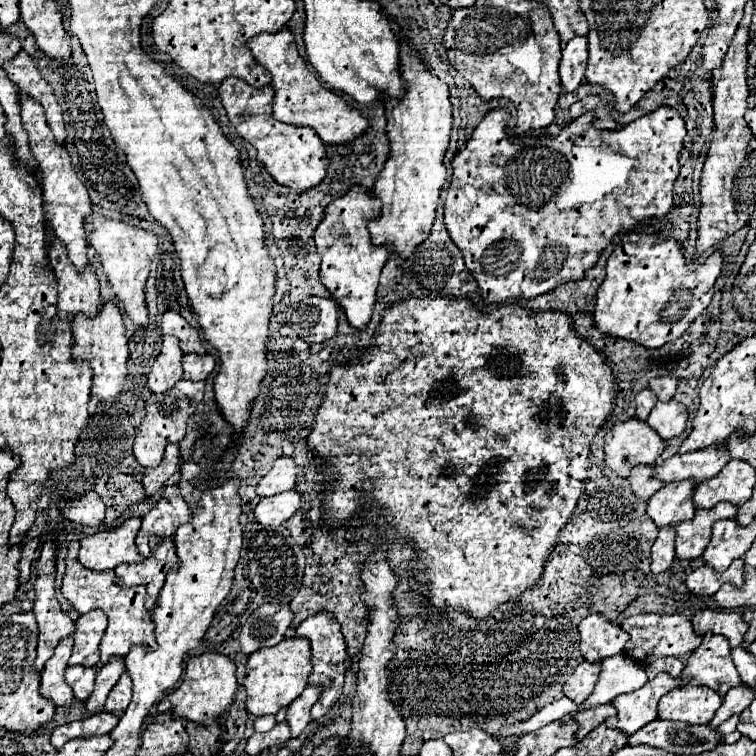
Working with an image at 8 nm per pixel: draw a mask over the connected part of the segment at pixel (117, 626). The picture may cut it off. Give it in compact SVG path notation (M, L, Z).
M78 542L68 544L68 554L66 554L66 572L62 578L62 594L70 600L76 612L80 615L90 612L90 610L102 610L108 616L108 630L106 638L100 644L102 650L102 664L110 662L110 658L124 658L126 652L132 646L144 646L144 648L154 648L154 622L152 614L146 610L144 600L146 600L146 588L144 586L132 586L124 588L114 582L114 570L106 572L94 572L84 568L78 562Z

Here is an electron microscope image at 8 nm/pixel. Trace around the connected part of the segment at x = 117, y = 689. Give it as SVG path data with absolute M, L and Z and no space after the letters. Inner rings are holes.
M124 672L120 680L114 684L114 688L110 690L104 708L106 712L124 712L130 704L130 698L132 698L132 680L128 672Z

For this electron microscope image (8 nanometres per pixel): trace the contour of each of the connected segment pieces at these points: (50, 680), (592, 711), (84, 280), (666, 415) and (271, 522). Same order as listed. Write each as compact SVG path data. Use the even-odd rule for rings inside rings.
M72 636L64 638L62 644L58 644L54 656L46 662L46 668L42 672L40 682L40 694L48 700L52 700L56 706L68 706L74 702L74 694L70 692L70 686L64 682L64 670L68 668L68 658L72 654Z
M602 704L602 706L594 706L594 708L588 708L588 710L582 710L582 712L576 712L572 718L578 722L578 732L576 732L576 738L578 740L584 740L584 736L588 732L592 732L598 724L602 724L608 716L614 716L614 706L612 704Z
M60 240L54 242L54 252L50 252L50 266L56 276L58 316L66 322L72 322L78 314L94 318L98 312L96 306L100 298L98 280L96 280L94 270L88 266L84 274L74 272L74 266L70 264Z
M676 400L656 402L656 408L648 416L650 428L654 428L664 440L680 436L688 422L688 410Z
M288 490L272 498L262 498L254 510L254 518L262 526L280 526L298 508L300 508L300 494L296 490Z

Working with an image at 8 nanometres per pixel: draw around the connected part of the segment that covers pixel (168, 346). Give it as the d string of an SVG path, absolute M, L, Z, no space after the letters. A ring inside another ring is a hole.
M164 336L162 352L148 374L148 388L154 394L170 390L182 378L182 356L184 352L180 350L178 340L174 336Z

